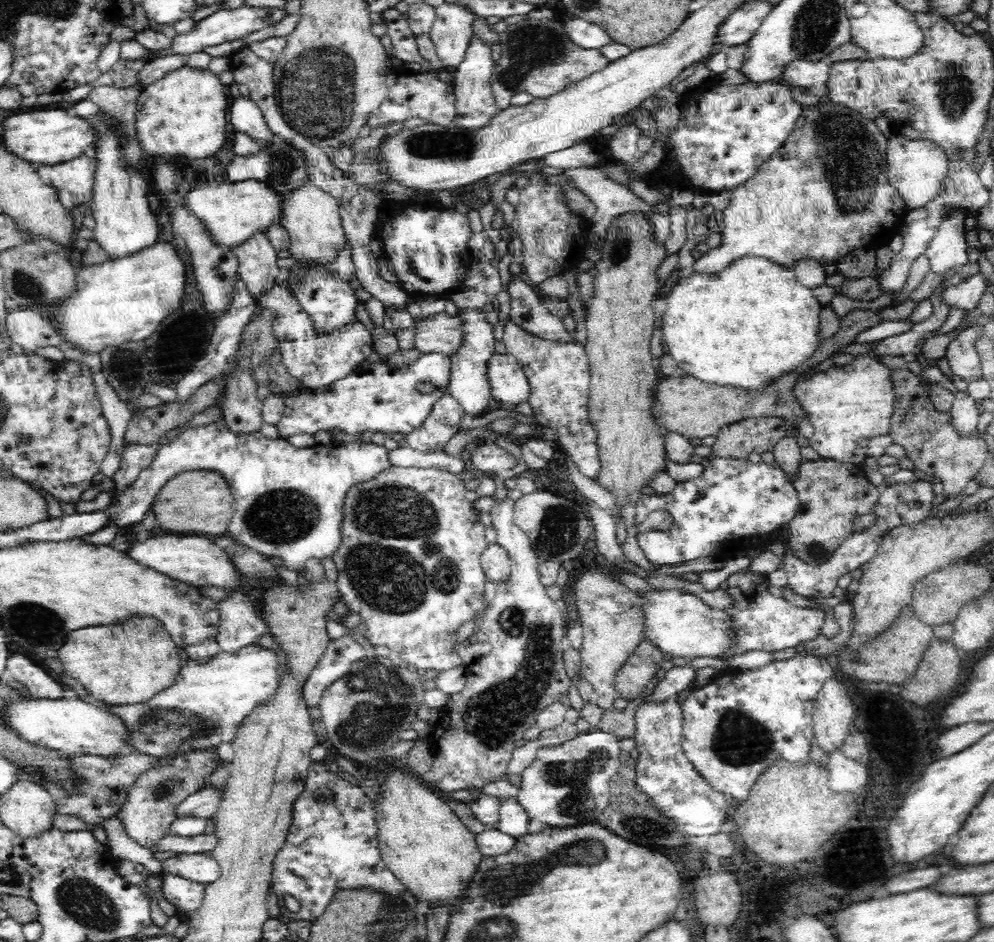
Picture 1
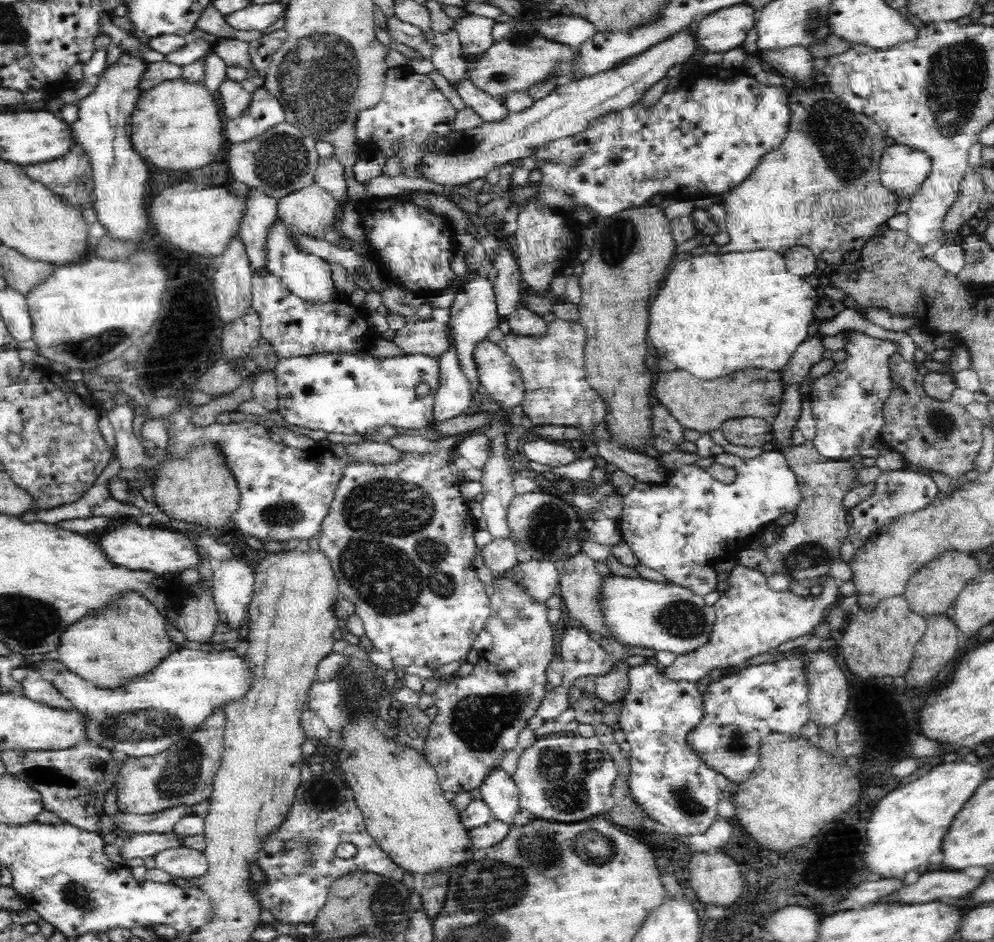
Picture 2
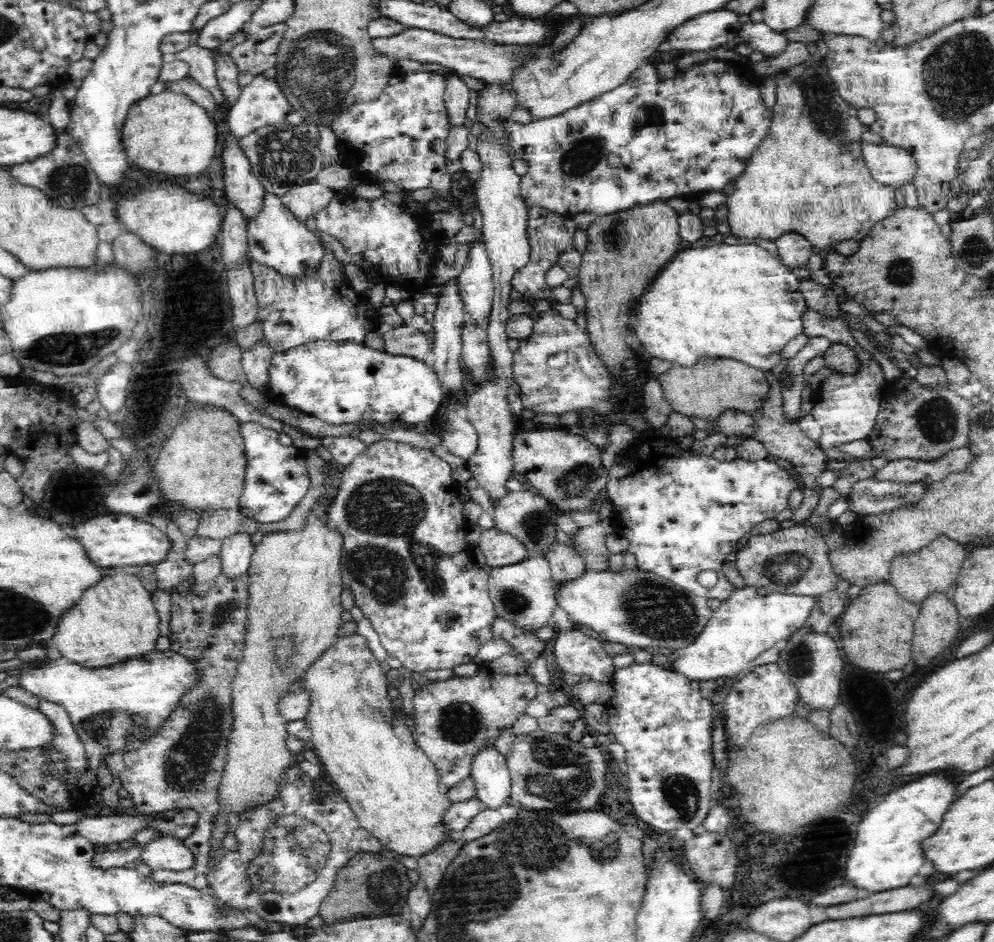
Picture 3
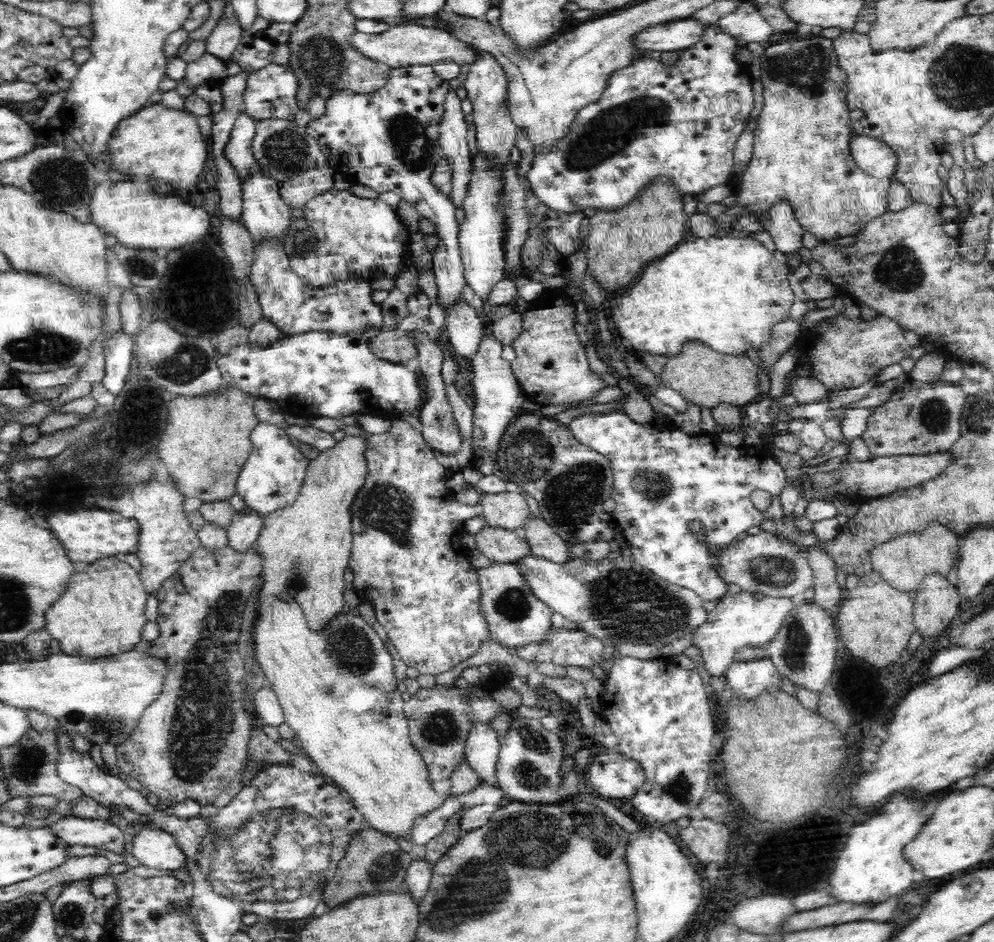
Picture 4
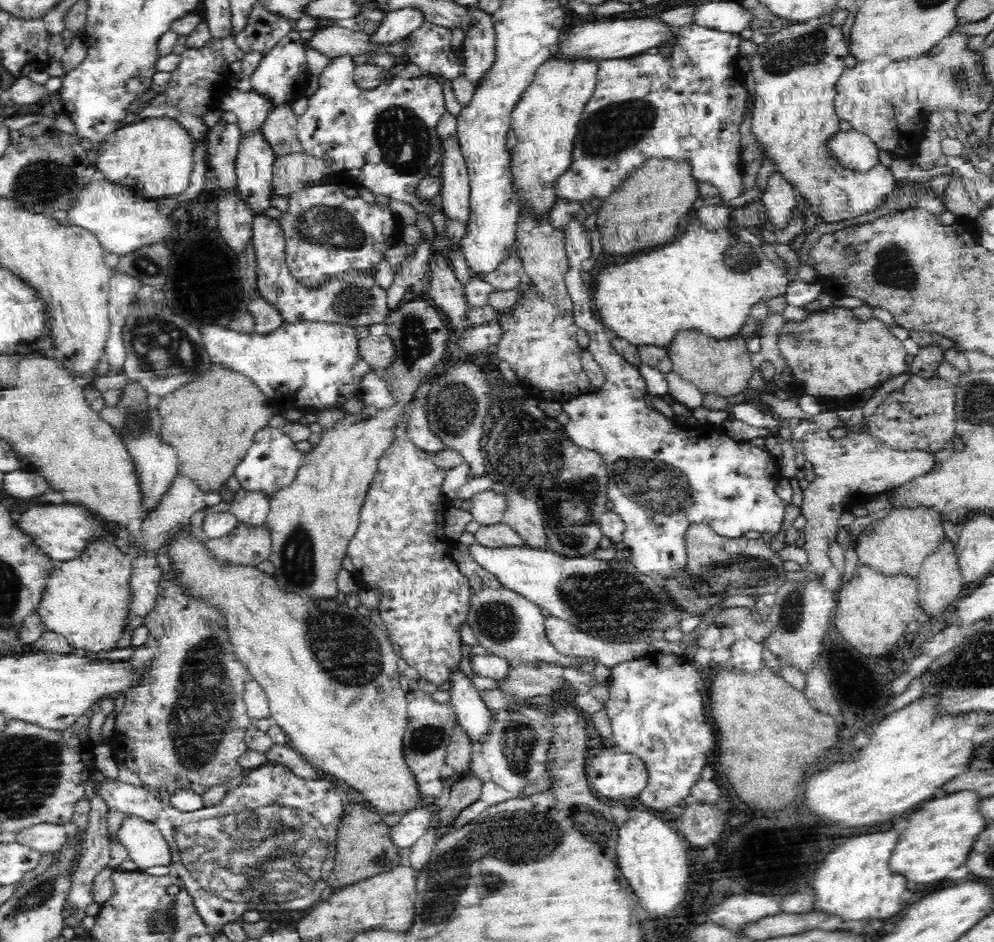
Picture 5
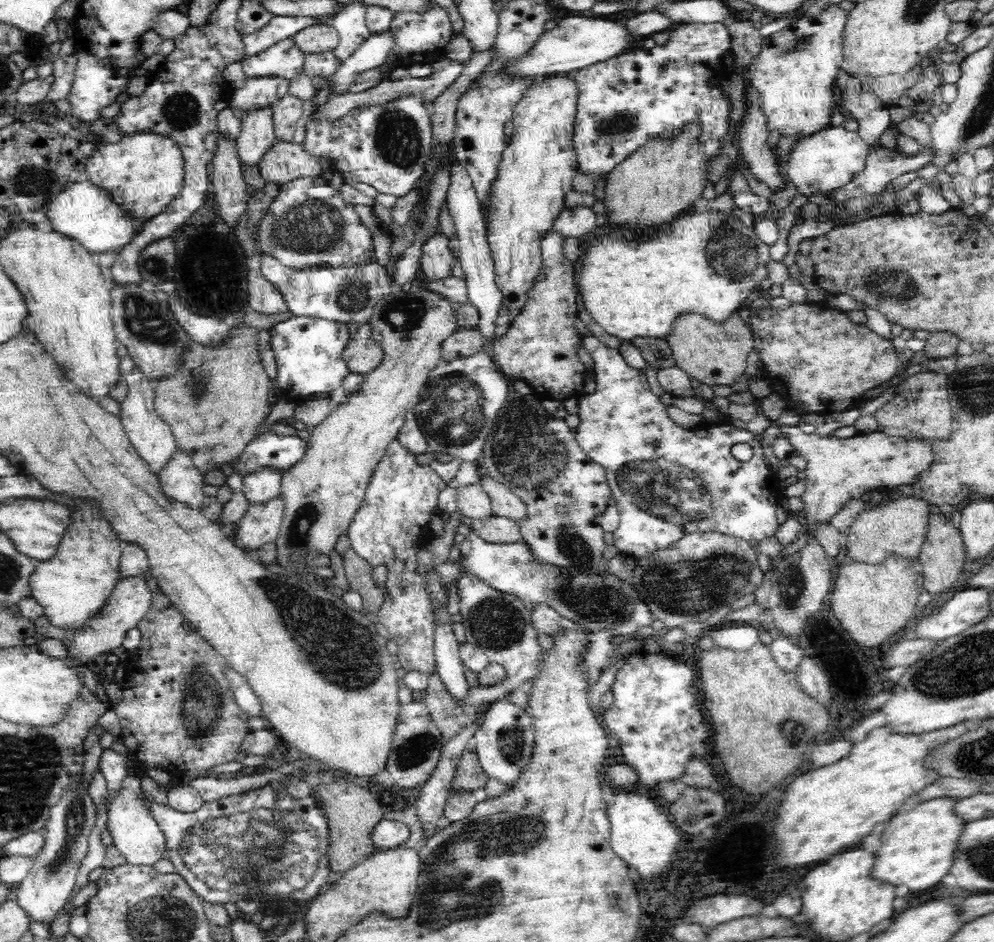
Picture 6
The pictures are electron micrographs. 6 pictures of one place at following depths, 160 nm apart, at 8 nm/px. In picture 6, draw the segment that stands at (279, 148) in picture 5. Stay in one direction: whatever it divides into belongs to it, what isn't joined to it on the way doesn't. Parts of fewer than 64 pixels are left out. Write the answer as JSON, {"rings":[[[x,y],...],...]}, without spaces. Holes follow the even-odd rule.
{"rings":[[[289,94],[271,105],[276,141],[293,142],[296,122],[302,116],[302,106],[304,101]]]}

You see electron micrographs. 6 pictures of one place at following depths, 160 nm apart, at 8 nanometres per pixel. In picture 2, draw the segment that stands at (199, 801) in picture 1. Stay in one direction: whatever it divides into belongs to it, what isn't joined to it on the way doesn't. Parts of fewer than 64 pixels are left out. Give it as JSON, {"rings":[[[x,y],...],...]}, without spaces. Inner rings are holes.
{"rings":[[[183,804],[172,808],[164,809],[152,814],[124,814],[119,812],[117,815],[103,815],[100,818],[100,832],[113,832],[114,827],[122,828],[132,834],[164,834],[172,832],[176,821],[182,816],[194,814],[190,806]]]}

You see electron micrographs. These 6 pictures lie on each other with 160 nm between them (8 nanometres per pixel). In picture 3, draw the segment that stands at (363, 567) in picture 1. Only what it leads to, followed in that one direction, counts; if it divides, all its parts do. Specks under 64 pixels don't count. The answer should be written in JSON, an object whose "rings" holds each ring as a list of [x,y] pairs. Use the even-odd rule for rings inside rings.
{"rings":[[[383,439],[370,445],[364,452],[360,452],[348,466],[345,466],[343,483],[336,491],[335,499],[331,502],[331,508],[327,514],[328,528],[335,529],[335,532],[339,532],[343,536],[340,570],[344,586],[348,590],[352,590],[355,605],[362,610],[363,616],[369,620],[386,653],[400,660],[403,667],[412,672],[453,670],[458,665],[472,662],[482,646],[492,640],[492,625],[496,618],[496,611],[489,595],[488,572],[472,562],[470,555],[472,546],[466,542],[466,534],[468,534],[472,524],[466,519],[464,502],[460,501],[458,493],[459,487],[458,482],[452,478],[450,465],[436,457],[432,451]]]}

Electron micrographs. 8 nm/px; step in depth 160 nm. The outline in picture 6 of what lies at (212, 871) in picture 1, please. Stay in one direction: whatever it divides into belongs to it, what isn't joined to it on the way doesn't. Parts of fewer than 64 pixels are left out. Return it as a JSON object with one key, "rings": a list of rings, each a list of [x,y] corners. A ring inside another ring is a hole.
{"rings":[[[128,775],[122,783],[120,792],[114,798],[110,798],[108,806],[103,805],[103,810],[106,810],[108,815],[106,830],[109,830],[113,844],[125,856],[128,864],[154,866],[158,860],[167,857],[165,834],[154,814],[150,812],[150,808],[147,808],[148,796],[140,786],[140,775]]]}

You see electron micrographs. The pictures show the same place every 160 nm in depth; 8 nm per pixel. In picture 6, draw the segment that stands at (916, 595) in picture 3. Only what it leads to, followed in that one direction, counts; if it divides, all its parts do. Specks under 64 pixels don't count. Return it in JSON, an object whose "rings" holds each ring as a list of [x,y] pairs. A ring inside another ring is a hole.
{"rings":[[[910,498],[894,499],[886,506],[874,506],[874,510],[864,510],[851,524],[848,532],[848,556],[853,561],[866,564],[880,564],[886,556],[906,556],[908,560],[919,558],[924,544],[925,529],[928,528],[930,509],[925,500]]]}

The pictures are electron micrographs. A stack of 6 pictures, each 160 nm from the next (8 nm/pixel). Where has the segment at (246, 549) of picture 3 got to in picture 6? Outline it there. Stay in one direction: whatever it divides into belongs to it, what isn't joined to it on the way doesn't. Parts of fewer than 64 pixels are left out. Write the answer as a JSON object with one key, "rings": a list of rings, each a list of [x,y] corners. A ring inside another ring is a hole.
{"rings":[[[262,468],[243,477],[243,491],[249,504],[264,504],[281,494],[282,475],[286,470]]]}

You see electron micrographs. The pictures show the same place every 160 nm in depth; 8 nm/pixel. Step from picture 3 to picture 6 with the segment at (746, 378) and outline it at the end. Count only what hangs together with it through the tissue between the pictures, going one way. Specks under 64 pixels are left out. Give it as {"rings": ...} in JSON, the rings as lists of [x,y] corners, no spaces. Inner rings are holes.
{"rings":[[[684,312],[672,322],[672,332],[665,338],[672,349],[675,365],[687,372],[691,378],[695,378],[708,386],[732,386],[746,370],[746,358],[755,346],[752,331],[746,326],[746,322],[737,313],[728,316],[728,320],[708,320],[706,316],[700,316],[696,312]]]}

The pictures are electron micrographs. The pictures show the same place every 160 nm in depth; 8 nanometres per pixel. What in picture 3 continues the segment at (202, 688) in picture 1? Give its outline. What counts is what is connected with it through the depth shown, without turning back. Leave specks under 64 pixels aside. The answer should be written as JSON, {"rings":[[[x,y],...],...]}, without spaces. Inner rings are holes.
{"rings":[[[155,651],[146,657],[133,658],[130,661],[122,661],[119,664],[108,665],[96,669],[84,668],[71,661],[66,661],[63,657],[57,660],[45,660],[42,668],[28,670],[22,674],[20,688],[28,690],[30,694],[39,700],[46,700],[52,704],[58,704],[68,712],[74,728],[80,740],[85,746],[85,753],[90,760],[88,770],[98,772],[98,764],[106,755],[114,756],[116,753],[130,752],[140,748],[144,744],[144,739],[152,736],[161,722],[169,716],[177,705],[180,705],[181,698],[188,693],[188,688],[192,688],[197,682],[197,665],[193,664],[186,656],[178,652]]]}

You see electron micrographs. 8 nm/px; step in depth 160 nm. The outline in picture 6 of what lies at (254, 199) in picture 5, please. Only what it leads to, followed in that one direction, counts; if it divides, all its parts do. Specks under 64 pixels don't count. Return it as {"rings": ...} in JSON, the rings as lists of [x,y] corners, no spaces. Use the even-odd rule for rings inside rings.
{"rings":[[[271,106],[244,110],[240,132],[234,139],[241,167],[259,167],[265,153],[276,141]]]}

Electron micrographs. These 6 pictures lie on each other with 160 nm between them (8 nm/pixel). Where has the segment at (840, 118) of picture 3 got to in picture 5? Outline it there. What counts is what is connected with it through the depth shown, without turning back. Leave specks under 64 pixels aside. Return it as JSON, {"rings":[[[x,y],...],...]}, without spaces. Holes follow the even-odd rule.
{"rings":[[[814,19],[792,23],[792,26],[781,23],[778,32],[769,35],[764,43],[758,45],[756,54],[750,60],[756,88],[751,132],[756,142],[762,146],[763,158],[774,161],[776,171],[812,206],[820,223],[842,222],[869,214],[896,188],[896,180],[890,167],[878,164],[868,173],[846,169],[829,156],[829,148],[825,146],[840,131],[840,118],[836,114],[834,100],[836,84],[847,69],[844,62],[848,56],[847,46],[846,34],[842,34],[840,28],[832,28],[830,23],[816,26]]]}

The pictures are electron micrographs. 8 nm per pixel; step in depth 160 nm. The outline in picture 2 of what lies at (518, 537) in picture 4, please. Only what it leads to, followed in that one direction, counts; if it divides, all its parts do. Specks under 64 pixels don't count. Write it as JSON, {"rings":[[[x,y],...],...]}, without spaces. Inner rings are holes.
{"rings":[[[494,538],[481,548],[480,554],[485,566],[496,577],[501,577],[508,569],[519,564],[516,558],[516,546],[512,538]]]}

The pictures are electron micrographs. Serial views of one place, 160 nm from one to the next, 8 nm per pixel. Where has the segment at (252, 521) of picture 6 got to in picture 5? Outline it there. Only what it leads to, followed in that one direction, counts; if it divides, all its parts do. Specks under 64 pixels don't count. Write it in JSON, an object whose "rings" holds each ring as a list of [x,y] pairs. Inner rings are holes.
{"rings":[[[238,524],[230,534],[208,539],[207,548],[220,561],[258,566],[260,562],[269,560],[271,532],[266,524]]]}

